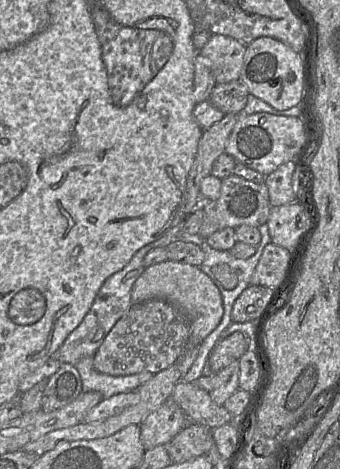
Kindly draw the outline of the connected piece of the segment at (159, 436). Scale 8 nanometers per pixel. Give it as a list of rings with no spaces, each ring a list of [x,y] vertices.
[[[171,398],[151,412],[139,425],[146,450],[168,444],[189,422],[184,411]]]

